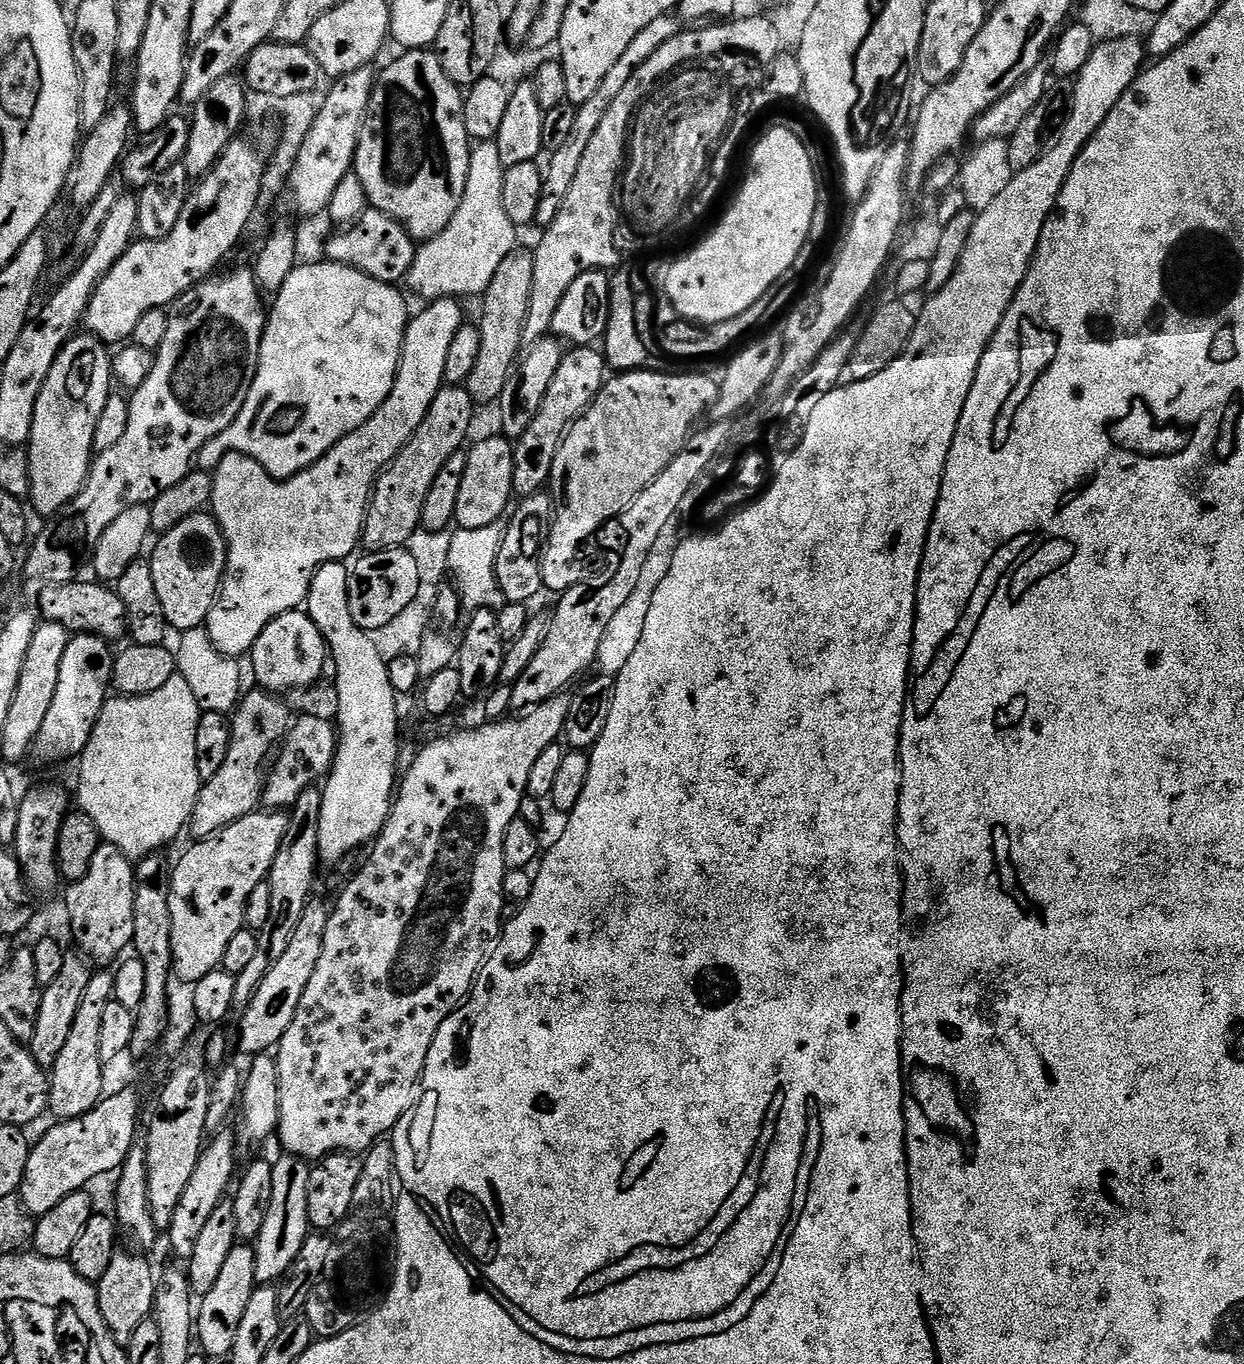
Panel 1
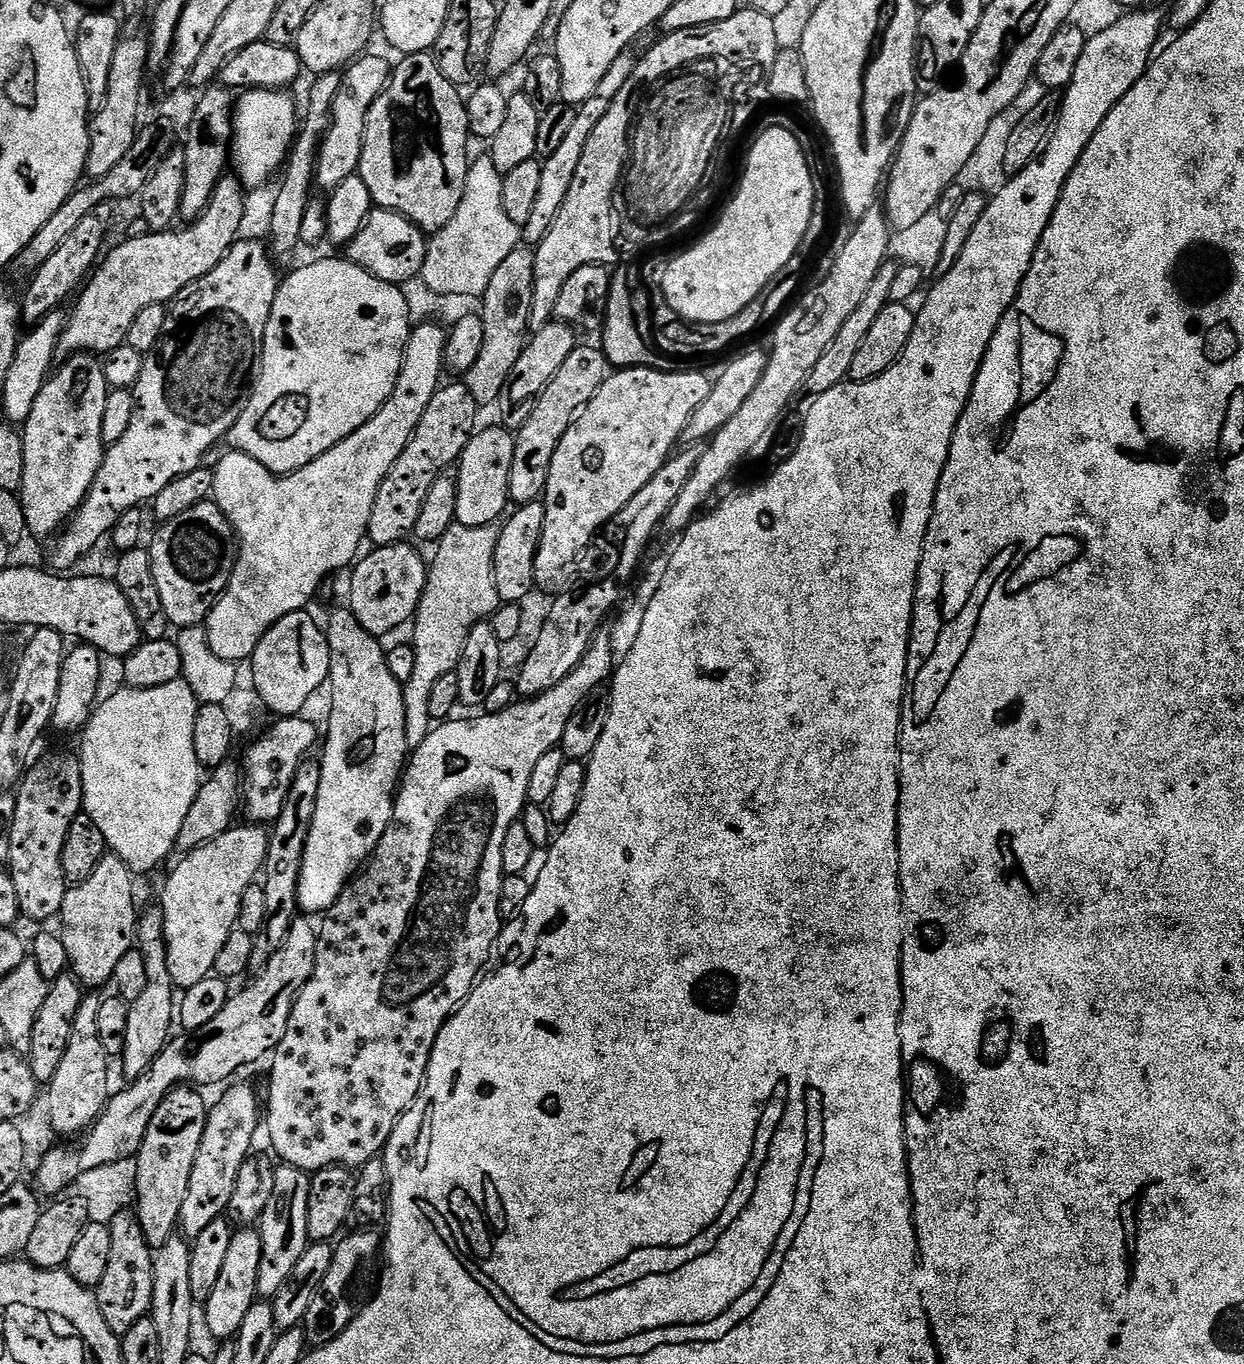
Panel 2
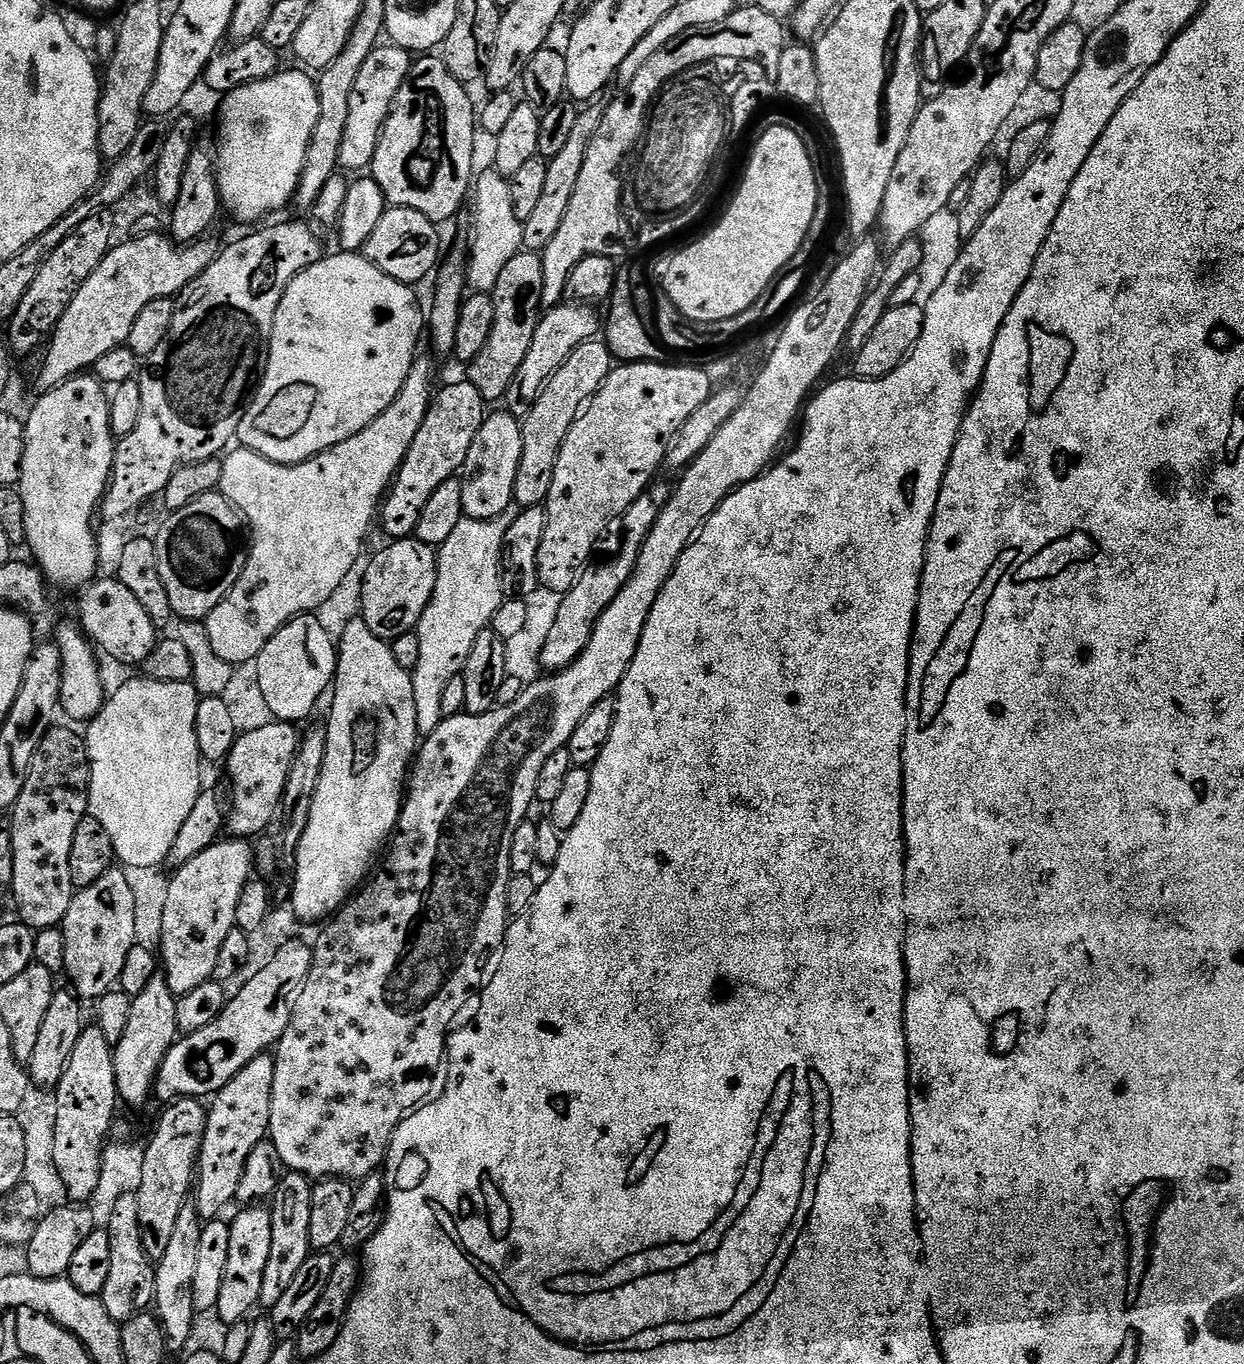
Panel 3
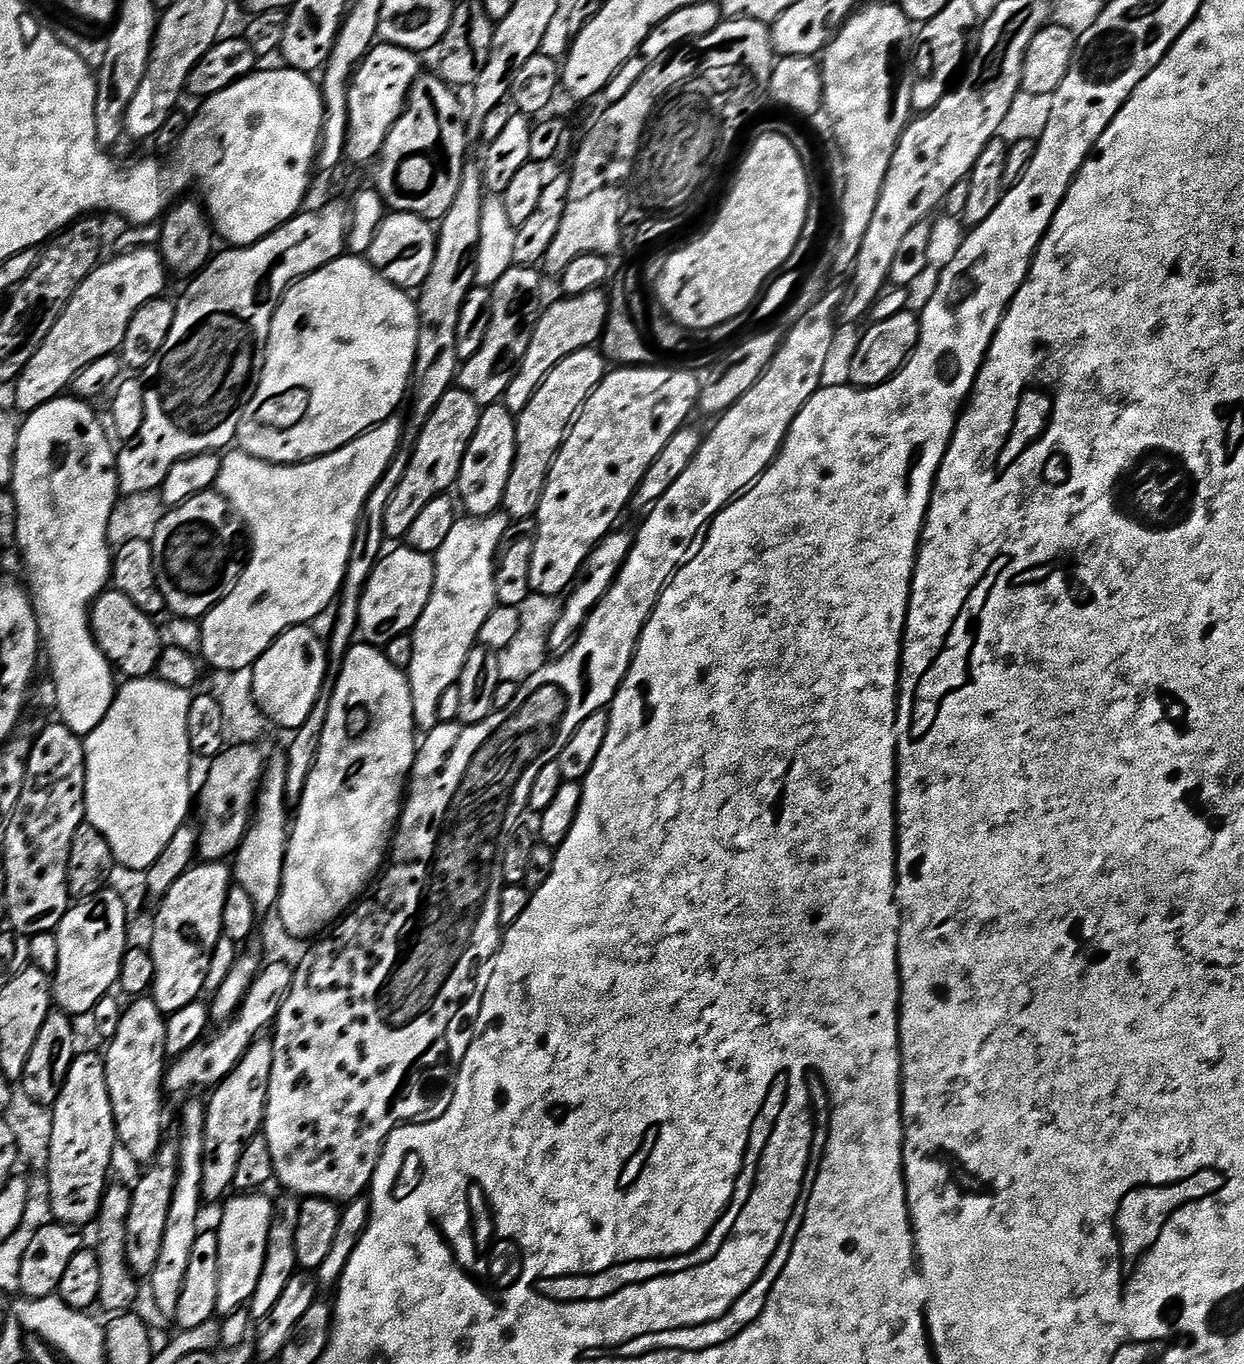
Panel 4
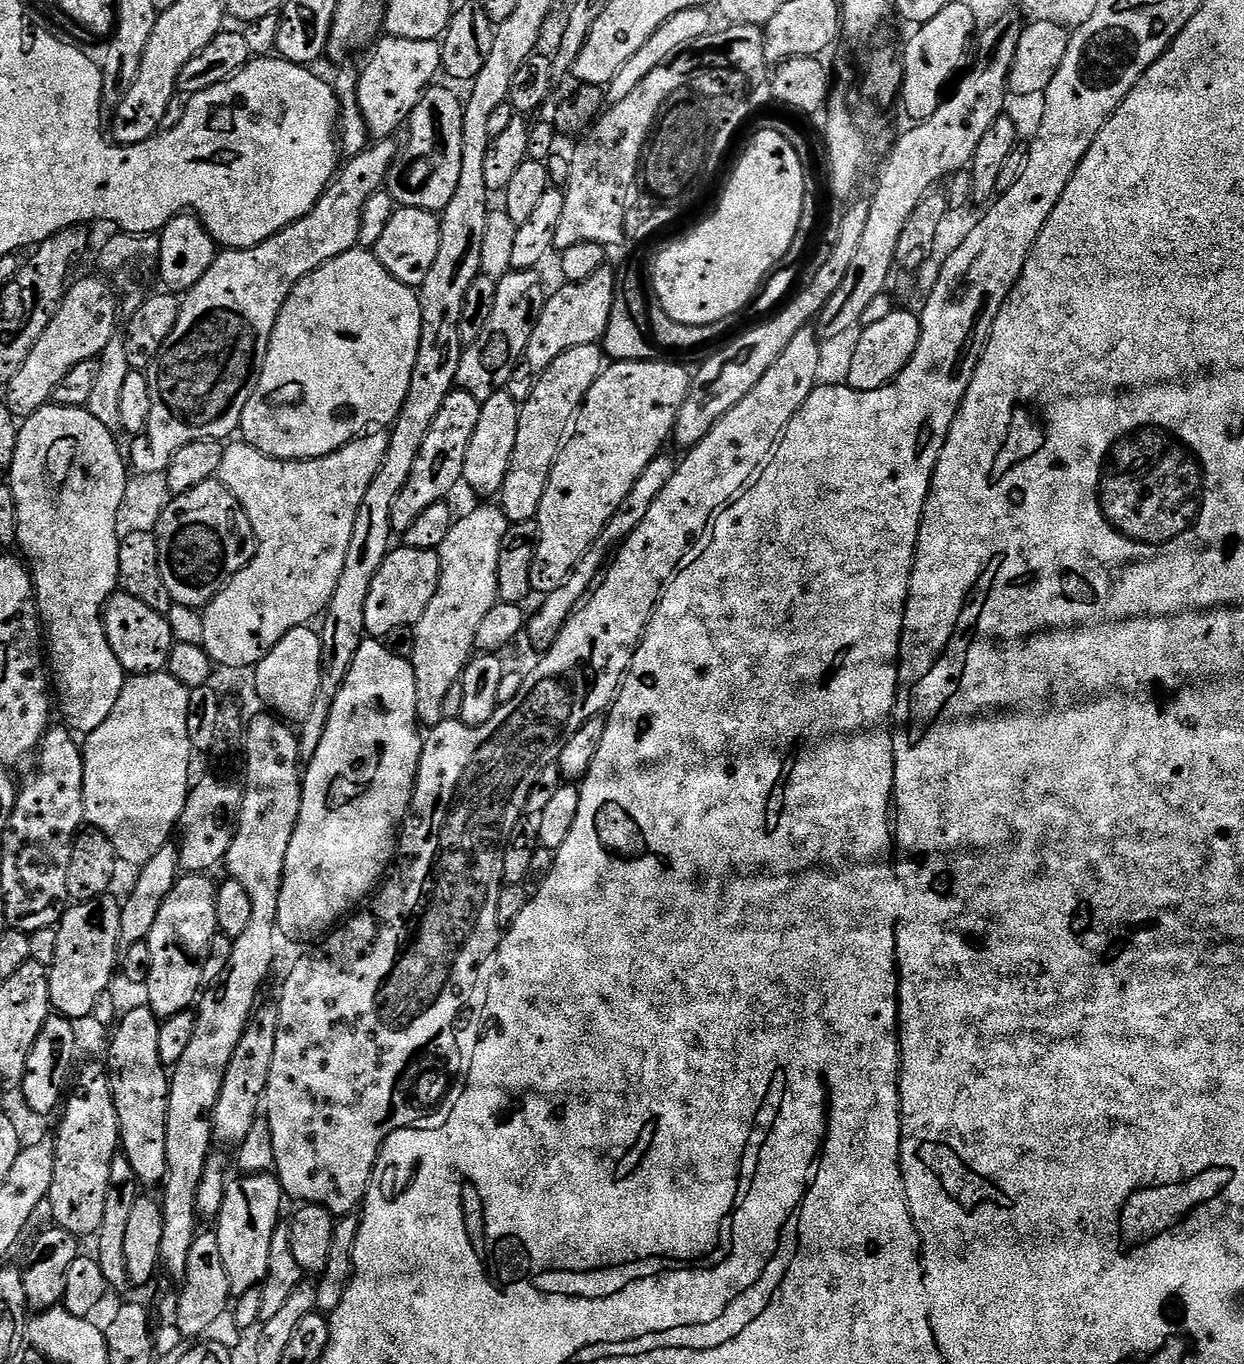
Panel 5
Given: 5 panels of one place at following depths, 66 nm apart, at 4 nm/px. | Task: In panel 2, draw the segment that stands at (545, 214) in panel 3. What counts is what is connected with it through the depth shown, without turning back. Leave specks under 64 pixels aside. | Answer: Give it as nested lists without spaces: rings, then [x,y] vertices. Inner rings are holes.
[[[633,46],[627,48],[622,54],[618,54],[618,58],[614,58],[606,78],[602,78],[602,82],[598,82],[594,94],[577,107],[577,117],[571,124],[566,138],[559,144],[558,150],[554,154],[543,157],[542,179],[538,182],[538,194],[534,198],[534,207],[530,210],[530,219],[522,225],[523,239],[529,245],[540,244],[542,238],[546,238],[546,234],[550,234],[550,230],[558,218],[558,210],[562,206],[562,202],[566,202],[566,193],[570,191],[570,185],[574,183],[578,162],[582,162],[582,150],[586,150],[586,142],[590,139],[590,134],[594,134],[594,126],[598,126],[598,121],[605,116],[606,110],[610,110],[610,102],[614,102],[614,94],[618,94],[618,90],[622,90],[626,78],[630,78],[630,74],[634,74],[634,66],[638,66],[641,55],[641,49]]]

